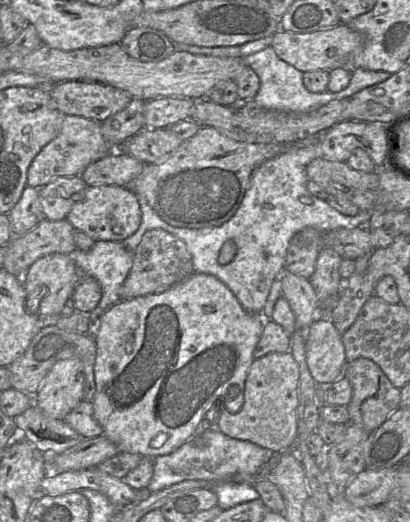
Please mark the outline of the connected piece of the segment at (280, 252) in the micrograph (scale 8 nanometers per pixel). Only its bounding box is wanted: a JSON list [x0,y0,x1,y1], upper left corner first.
[122,139,371,314]

